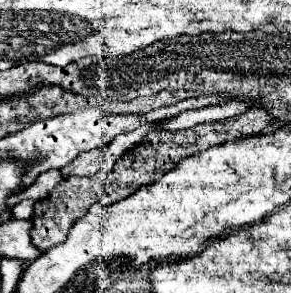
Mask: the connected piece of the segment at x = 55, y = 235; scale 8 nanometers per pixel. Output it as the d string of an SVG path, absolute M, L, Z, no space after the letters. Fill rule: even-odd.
M96 173L91 177L67 177L63 179L43 201L35 203L35 211L33 211L33 229L31 229L31 239L33 245L41 251L51 249L53 245L61 243L73 221L79 221L81 217L85 217L85 213L89 211L91 205L101 203L102 205L110 205L107 203L107 174ZM75 187L75 193L73 193Z

